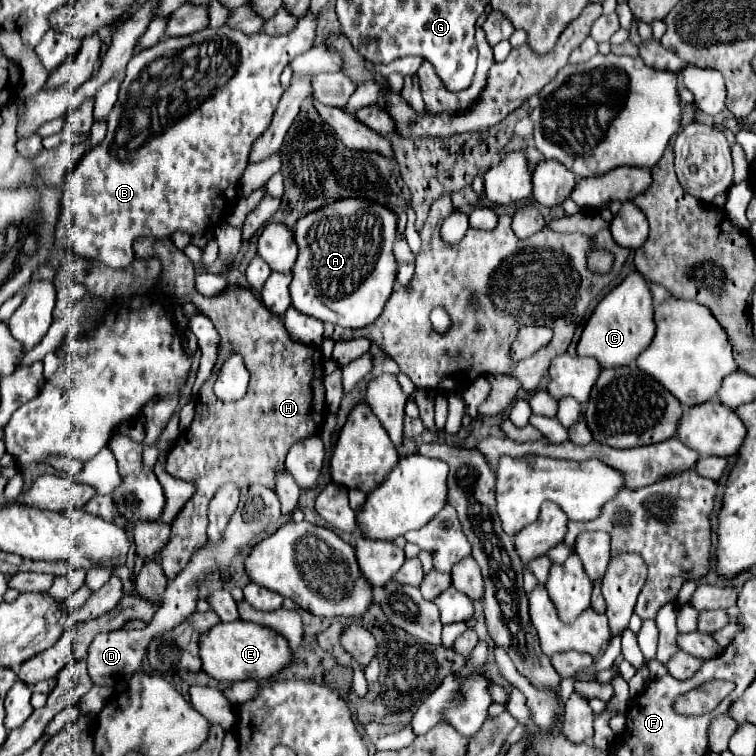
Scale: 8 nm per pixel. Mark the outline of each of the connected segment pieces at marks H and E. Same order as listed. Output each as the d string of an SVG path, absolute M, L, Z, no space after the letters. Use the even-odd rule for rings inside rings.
M137 238L133 242L133 250L137 258L157 256L163 262L165 294L195 302L199 312L211 318L221 336L217 366L195 402L195 420L189 430L177 438L167 456L167 472L195 484L195 494L173 520L169 542L161 550L163 572L169 580L173 580L191 562L193 554L209 542L207 514L215 492L227 482L237 484L239 488L261 484L275 490L277 472L285 468L289 448L295 442L317 434L325 416L323 356L315 346L293 342L281 318L269 314L263 302L259 302L249 288L229 286L229 290L217 298L197 294L195 276L191 276L191 262L171 238ZM229 354L241 354L245 368L251 374L249 392L237 402L223 402L213 394L213 384L223 366L221 360L227 360Z
M245 620L235 622L219 622L209 632L199 638L199 656L201 656L201 670L223 682L237 682L237 680L265 680L277 674L283 666L291 660L291 650L287 642L273 630L263 628L259 624L251 624Z

